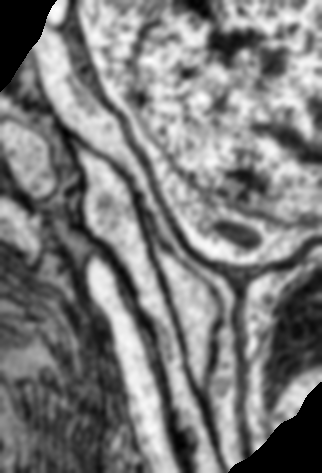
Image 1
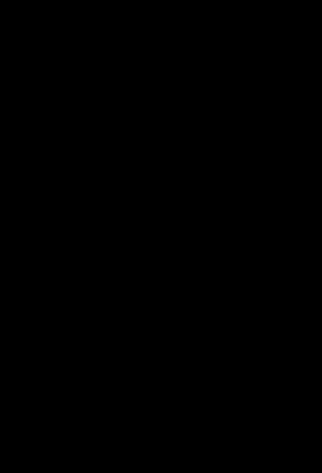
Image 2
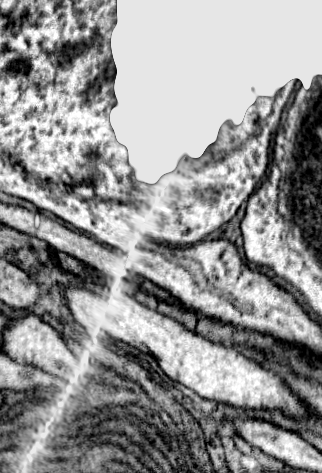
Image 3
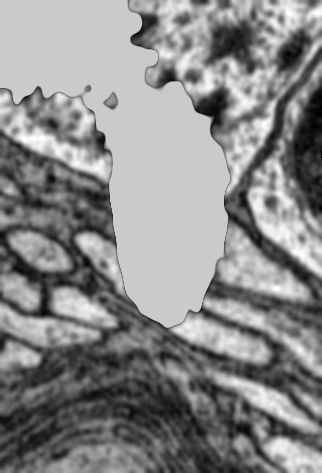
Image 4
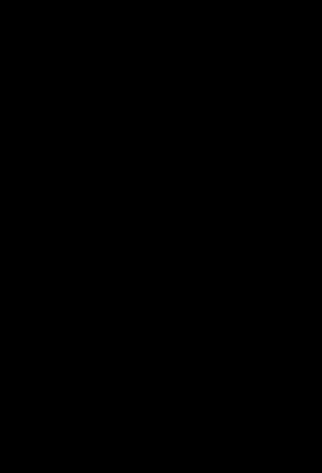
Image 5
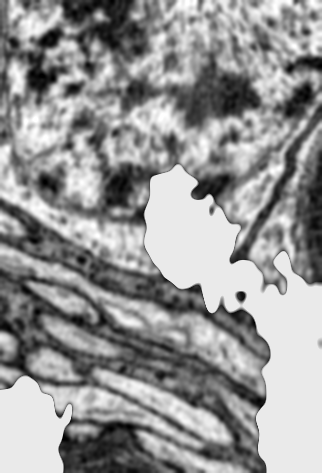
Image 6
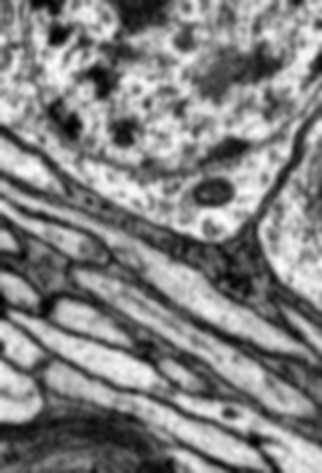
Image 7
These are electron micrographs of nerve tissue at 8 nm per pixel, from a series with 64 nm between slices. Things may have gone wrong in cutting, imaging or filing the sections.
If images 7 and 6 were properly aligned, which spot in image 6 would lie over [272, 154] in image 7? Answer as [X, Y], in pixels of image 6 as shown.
[264, 175]

